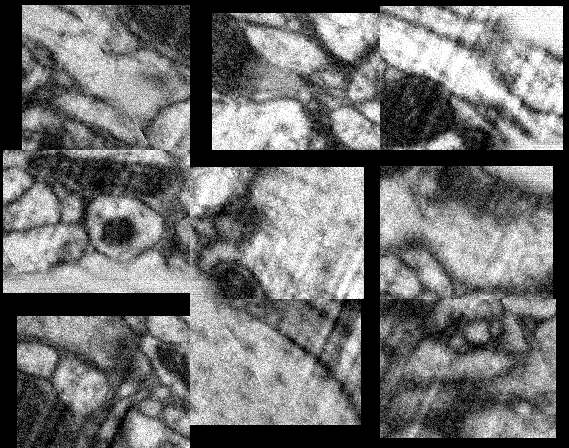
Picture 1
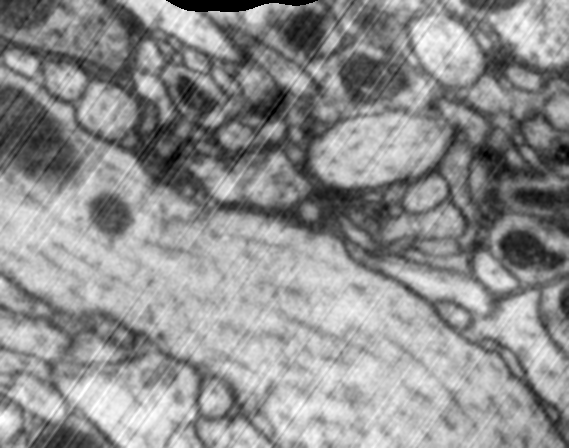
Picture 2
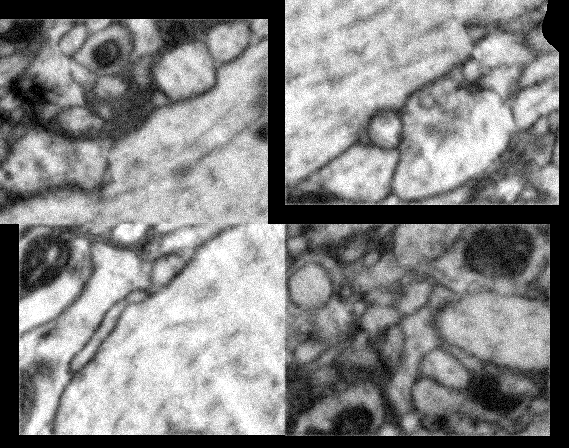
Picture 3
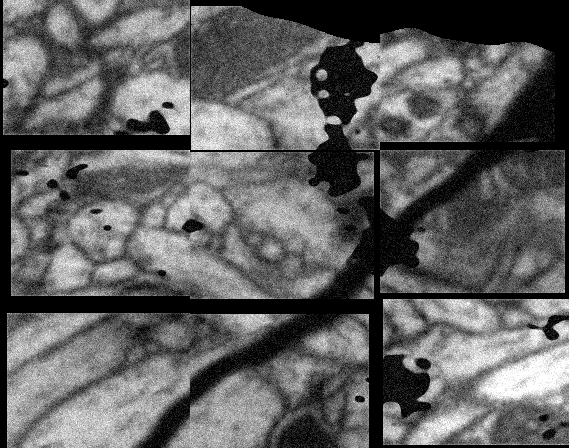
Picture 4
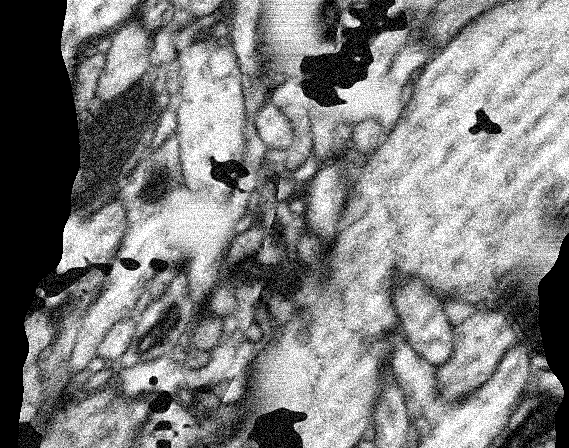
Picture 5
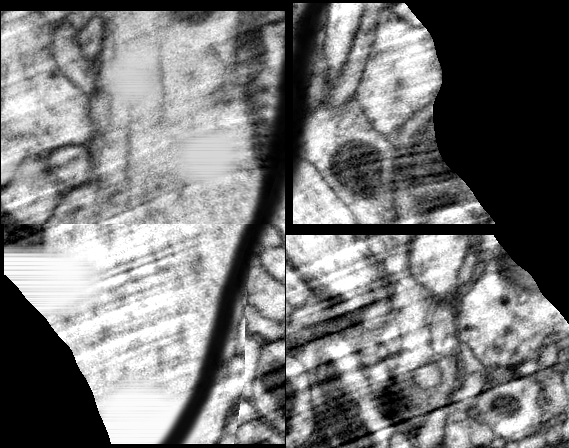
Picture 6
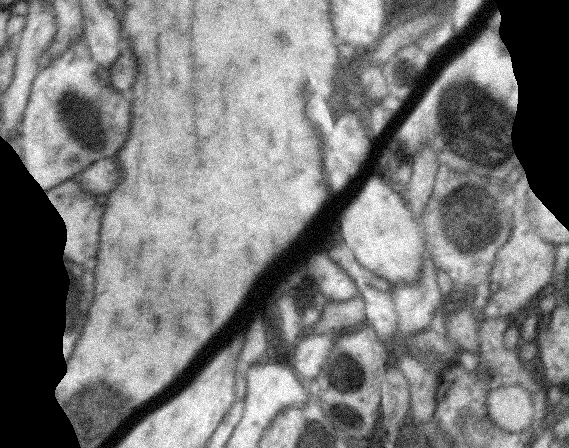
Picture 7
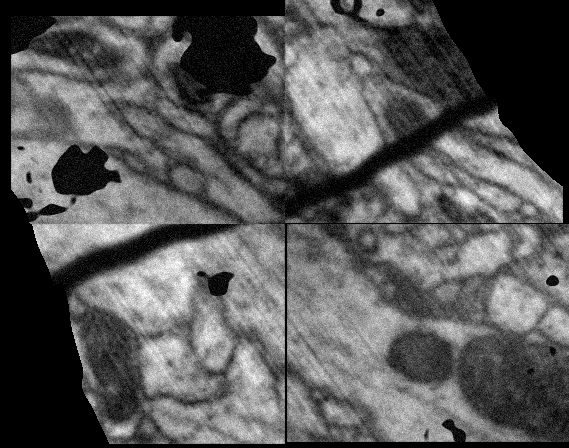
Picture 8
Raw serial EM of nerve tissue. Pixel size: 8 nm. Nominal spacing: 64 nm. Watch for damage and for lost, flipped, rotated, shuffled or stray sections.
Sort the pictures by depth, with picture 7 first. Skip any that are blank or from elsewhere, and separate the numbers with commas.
7, 3, 2, 6, 8, 5, 1, 4

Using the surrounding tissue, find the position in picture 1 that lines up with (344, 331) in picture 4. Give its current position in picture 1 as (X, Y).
(193, 183)

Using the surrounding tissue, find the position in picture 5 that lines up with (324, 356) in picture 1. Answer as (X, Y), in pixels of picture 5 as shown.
(461, 18)

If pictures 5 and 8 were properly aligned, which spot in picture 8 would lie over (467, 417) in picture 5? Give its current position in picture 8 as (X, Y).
(227, 428)

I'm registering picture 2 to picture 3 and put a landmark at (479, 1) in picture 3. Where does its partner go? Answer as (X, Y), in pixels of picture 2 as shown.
(104, 302)

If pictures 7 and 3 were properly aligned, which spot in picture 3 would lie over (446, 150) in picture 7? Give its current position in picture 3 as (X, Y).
(2, 50)

